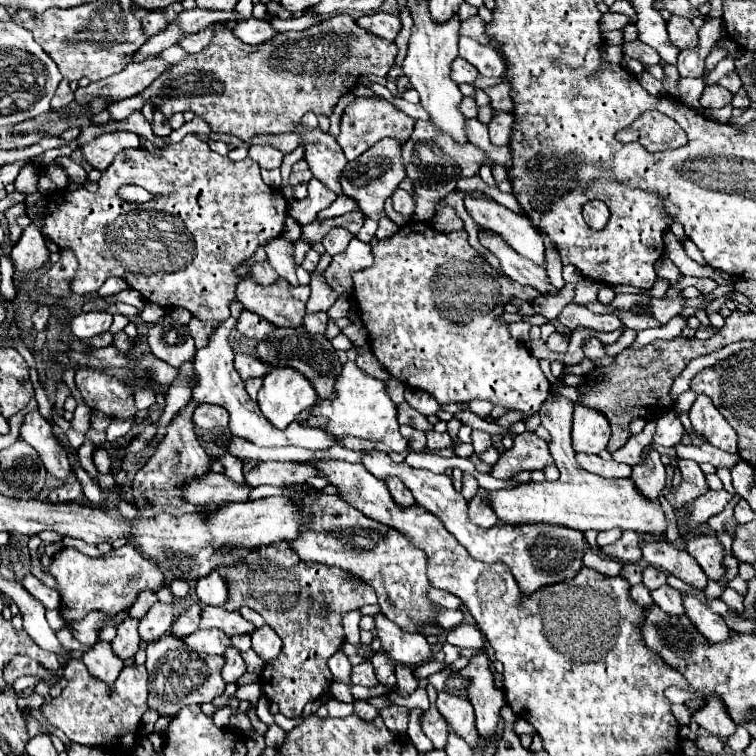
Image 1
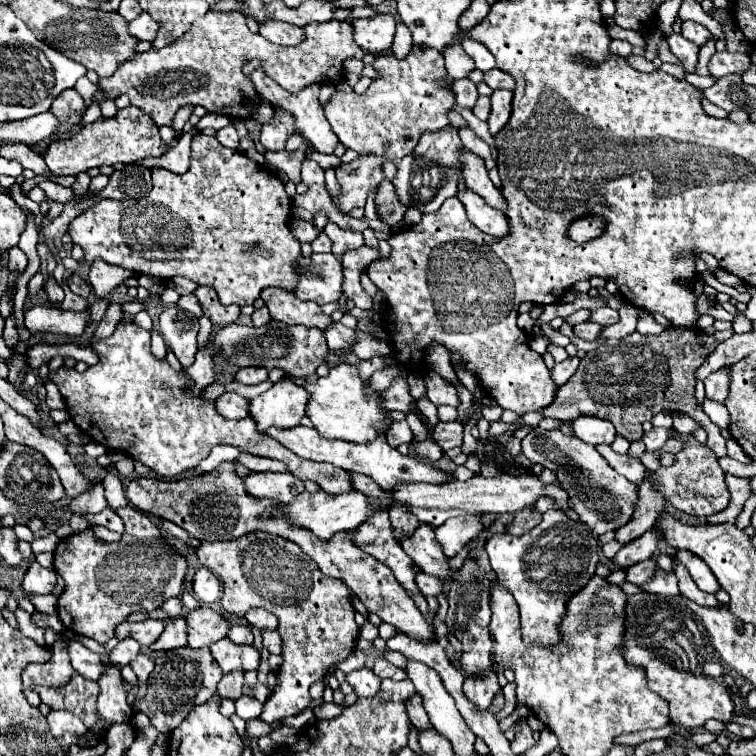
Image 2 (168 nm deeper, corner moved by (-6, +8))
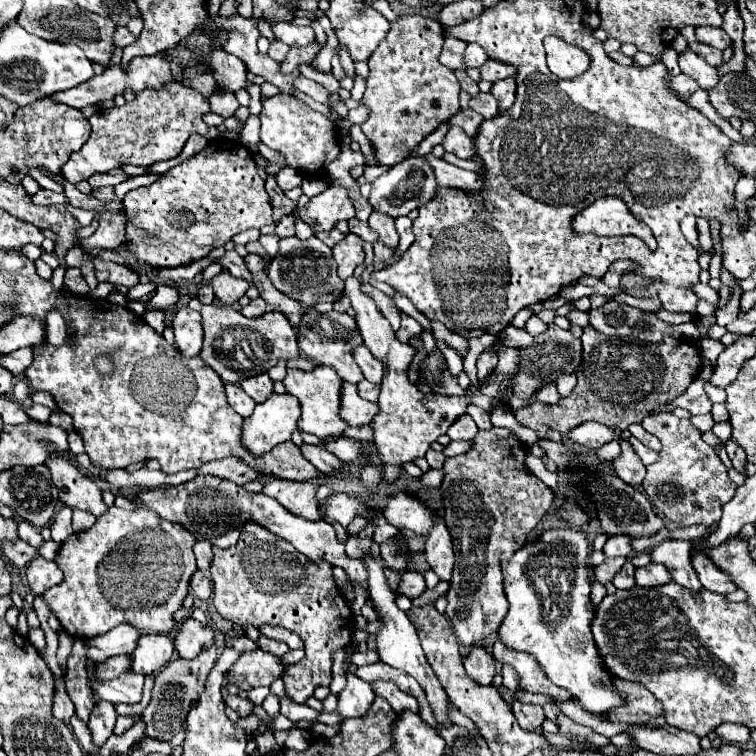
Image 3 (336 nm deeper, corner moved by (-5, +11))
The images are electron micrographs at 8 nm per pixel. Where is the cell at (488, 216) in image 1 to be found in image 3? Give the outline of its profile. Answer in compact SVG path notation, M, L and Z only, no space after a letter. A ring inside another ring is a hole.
M459 126L449 128L449 132L445 134L441 146L445 148L445 152L451 152L459 158L473 158L475 156L475 148L471 144L471 138Z

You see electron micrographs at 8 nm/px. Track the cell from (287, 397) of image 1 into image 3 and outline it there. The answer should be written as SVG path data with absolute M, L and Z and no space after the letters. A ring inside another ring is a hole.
M271 394L255 412L243 420L241 444L251 456L263 456L273 446L291 440L299 420L299 402L289 394Z

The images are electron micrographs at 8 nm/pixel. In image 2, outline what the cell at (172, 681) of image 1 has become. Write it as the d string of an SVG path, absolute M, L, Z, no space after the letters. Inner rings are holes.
M178 647L176 651L160 651L154 659L154 671L148 679L148 691L144 699L136 699L134 707L144 711L152 725L160 733L174 731L182 719L188 715L188 711L200 703L206 703L212 695L216 695L218 681L222 679L220 667L216 667L216 661L212 659L212 653L208 647L192 649L192 647Z

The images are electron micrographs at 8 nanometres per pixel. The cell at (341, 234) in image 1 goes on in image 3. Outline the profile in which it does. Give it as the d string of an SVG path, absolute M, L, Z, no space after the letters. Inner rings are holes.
M347 234L347 238L343 242L339 242L333 248L333 258L339 266L337 274L341 280L347 280L349 276L353 276L355 268L359 264L363 264L365 260L365 252L363 252L363 240L355 234Z

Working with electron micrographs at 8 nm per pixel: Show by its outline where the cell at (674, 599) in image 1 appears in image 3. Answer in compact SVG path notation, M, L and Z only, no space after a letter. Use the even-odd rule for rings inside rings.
M647 564L643 568L635 570L635 582L641 588L651 588L651 586L661 586L671 582L671 574L665 570L661 564Z

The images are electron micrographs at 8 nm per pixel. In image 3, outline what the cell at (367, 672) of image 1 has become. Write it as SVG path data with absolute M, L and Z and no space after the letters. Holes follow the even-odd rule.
M347 672L347 686L345 690L339 694L339 704L337 704L337 714L341 716L341 720L347 718L359 718L363 716L369 706L375 700L375 694L371 692L371 684L359 680L355 674Z

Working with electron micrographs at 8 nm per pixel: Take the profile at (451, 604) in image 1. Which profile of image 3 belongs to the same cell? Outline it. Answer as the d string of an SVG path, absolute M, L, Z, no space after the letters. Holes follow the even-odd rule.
M405 572L401 576L401 582L399 582L399 594L401 596L414 599L417 596L421 596L425 590L427 590L427 586L425 586L423 574L419 574L419 572Z

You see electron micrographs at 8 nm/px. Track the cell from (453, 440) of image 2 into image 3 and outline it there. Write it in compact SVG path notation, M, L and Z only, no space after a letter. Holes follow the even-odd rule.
M461 416L459 420L455 420L455 424L447 430L447 436L451 440L471 440L475 438L475 434L479 432L477 424L473 422L471 416Z

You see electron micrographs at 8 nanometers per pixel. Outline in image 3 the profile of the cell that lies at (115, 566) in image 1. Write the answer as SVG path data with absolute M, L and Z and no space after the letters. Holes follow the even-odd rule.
M111 506L103 516L97 518L93 528L73 534L67 542L63 542L55 562L63 570L65 580L59 586L43 592L43 600L59 618L63 630L79 640L95 638L119 624L131 624L141 634L169 634L177 624L173 614L183 606L189 592L189 578L197 570L193 554L195 542L197 538L187 532L187 528L155 516L155 512L149 508L139 506L137 510L127 512Z

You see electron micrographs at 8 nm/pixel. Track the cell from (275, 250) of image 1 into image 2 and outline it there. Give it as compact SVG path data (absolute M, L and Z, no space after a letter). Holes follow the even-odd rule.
M294 219L290 223L290 231L294 235L294 239L302 245L302 243L311 243L317 236L318 231L314 229L313 222L301 221Z

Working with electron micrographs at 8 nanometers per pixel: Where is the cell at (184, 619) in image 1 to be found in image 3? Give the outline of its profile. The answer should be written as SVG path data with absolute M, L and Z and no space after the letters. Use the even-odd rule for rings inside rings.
M143 634L131 654L131 670L135 674L155 674L173 658L173 638L167 634Z

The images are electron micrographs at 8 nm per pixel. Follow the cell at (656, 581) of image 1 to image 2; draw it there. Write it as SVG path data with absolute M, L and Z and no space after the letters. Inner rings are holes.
M646 559L646 561L640 561L632 567L628 567L626 571L626 581L630 583L636 583L636 585L644 585L648 579L652 579L652 575L656 575L658 571L658 563L654 559Z

